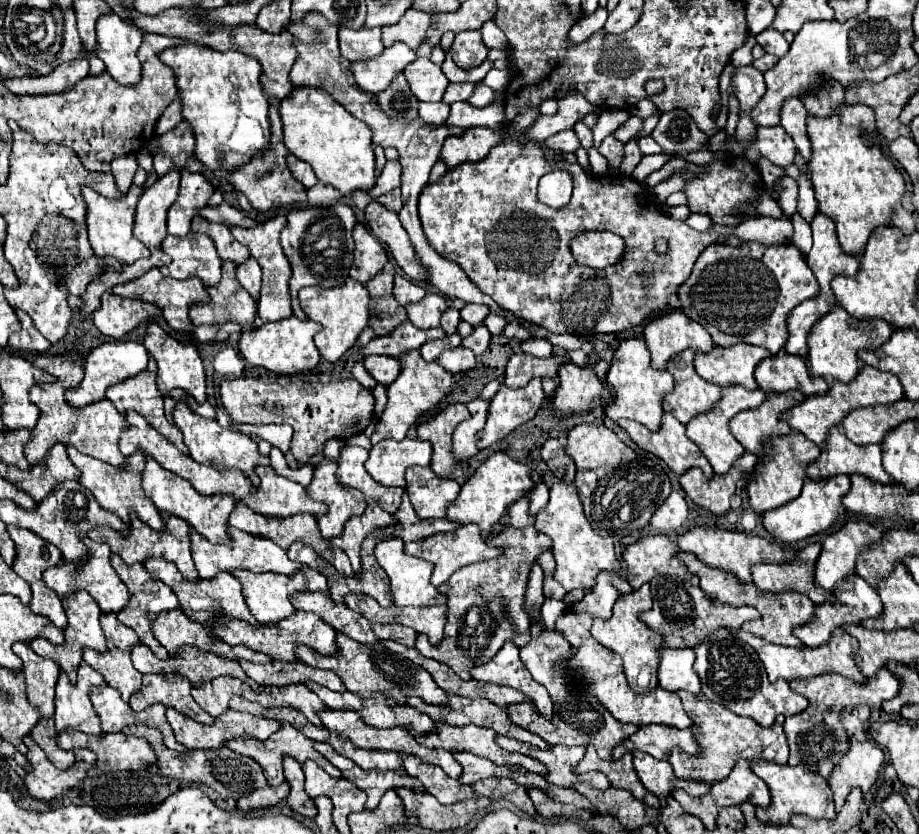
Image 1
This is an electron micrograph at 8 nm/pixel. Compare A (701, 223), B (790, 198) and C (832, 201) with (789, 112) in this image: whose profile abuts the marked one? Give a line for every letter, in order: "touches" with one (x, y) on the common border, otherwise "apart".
A: apart
B: apart
C: touches (808, 138)

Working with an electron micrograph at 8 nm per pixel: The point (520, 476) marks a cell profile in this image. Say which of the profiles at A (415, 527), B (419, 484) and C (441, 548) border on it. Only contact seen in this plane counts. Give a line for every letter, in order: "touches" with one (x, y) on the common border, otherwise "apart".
A: touches (453, 520)
B: touches (453, 500)
C: touches (471, 523)

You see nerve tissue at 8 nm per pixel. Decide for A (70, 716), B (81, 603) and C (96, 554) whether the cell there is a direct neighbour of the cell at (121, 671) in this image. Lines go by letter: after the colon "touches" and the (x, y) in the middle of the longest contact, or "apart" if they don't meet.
A: touches (95, 670)
B: touches (104, 638)
C: touches (108, 612)

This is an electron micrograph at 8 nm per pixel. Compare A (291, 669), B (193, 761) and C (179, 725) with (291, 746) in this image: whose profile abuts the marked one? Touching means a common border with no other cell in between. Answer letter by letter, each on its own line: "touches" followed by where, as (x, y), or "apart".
A: apart
B: touches (250, 758)
C: touches (247, 736)

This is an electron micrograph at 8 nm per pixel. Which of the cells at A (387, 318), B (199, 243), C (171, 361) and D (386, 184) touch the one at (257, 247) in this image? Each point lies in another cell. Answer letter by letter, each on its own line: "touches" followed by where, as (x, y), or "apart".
A: apart
B: apart
C: apart
D: apart

